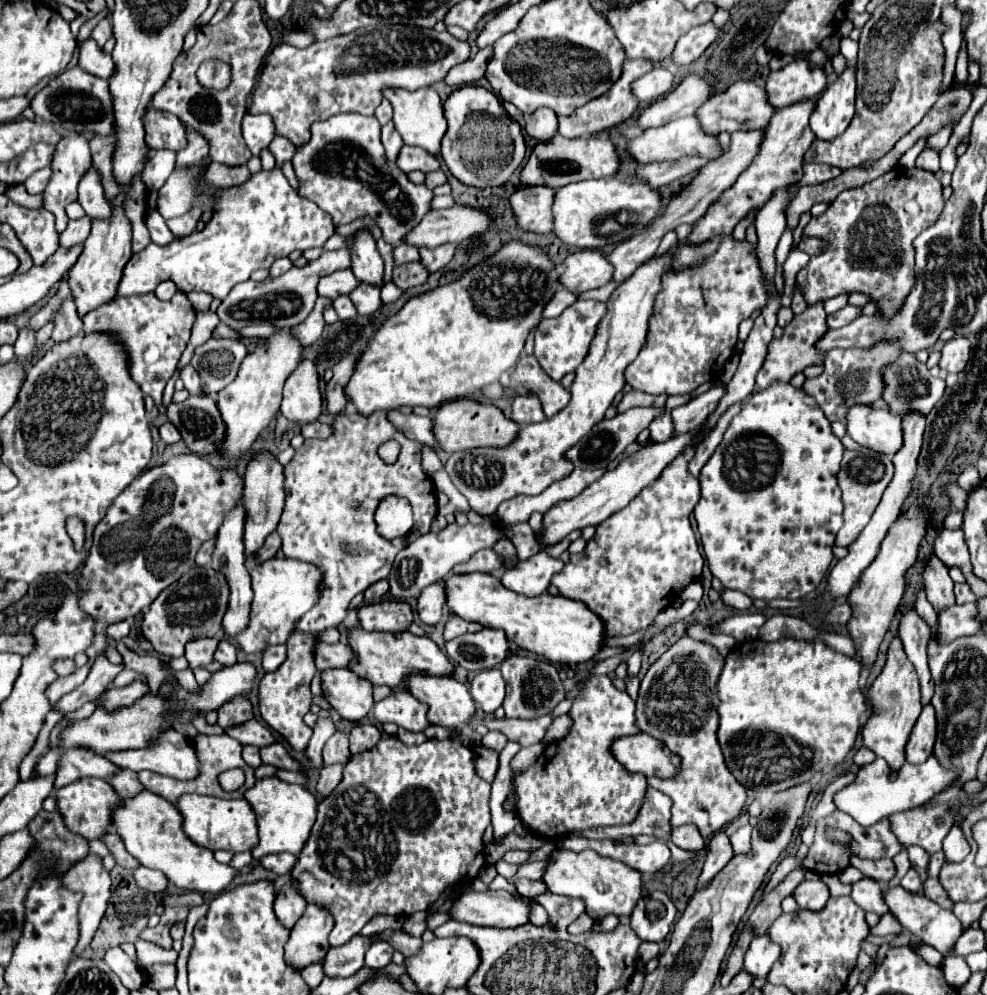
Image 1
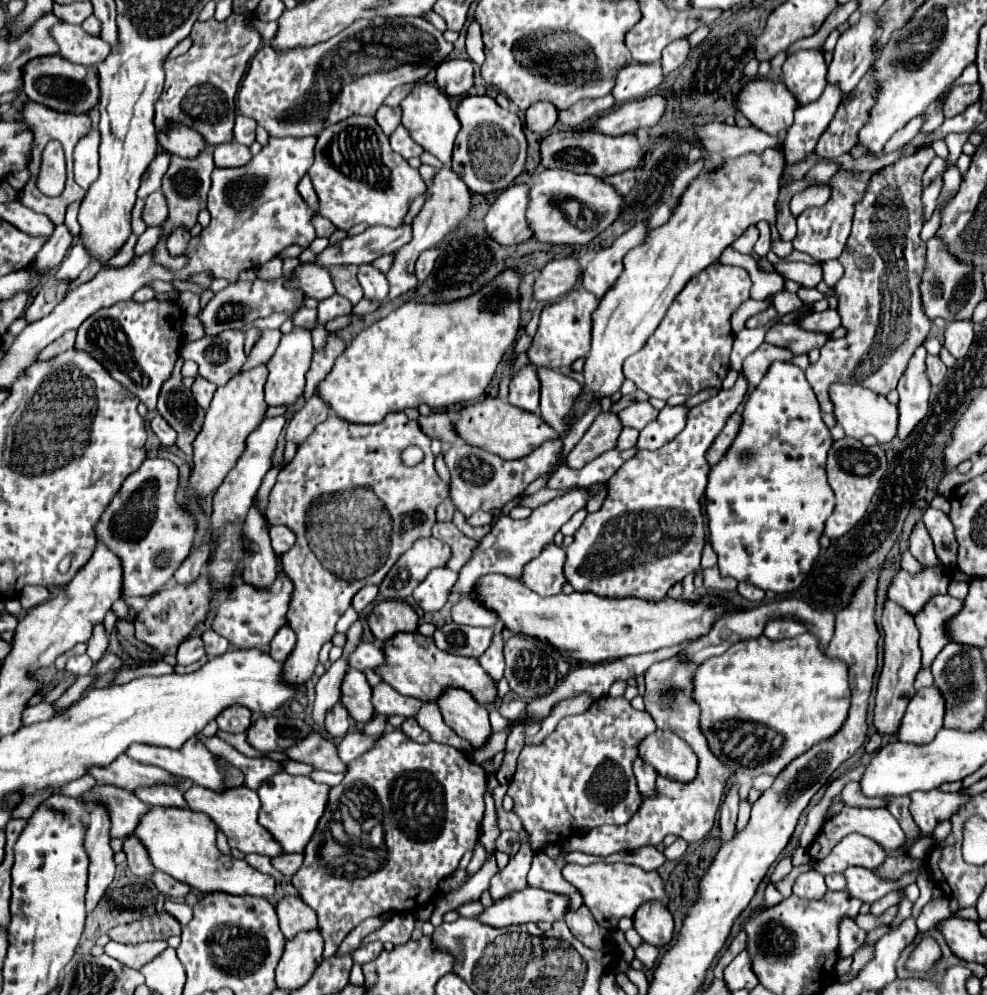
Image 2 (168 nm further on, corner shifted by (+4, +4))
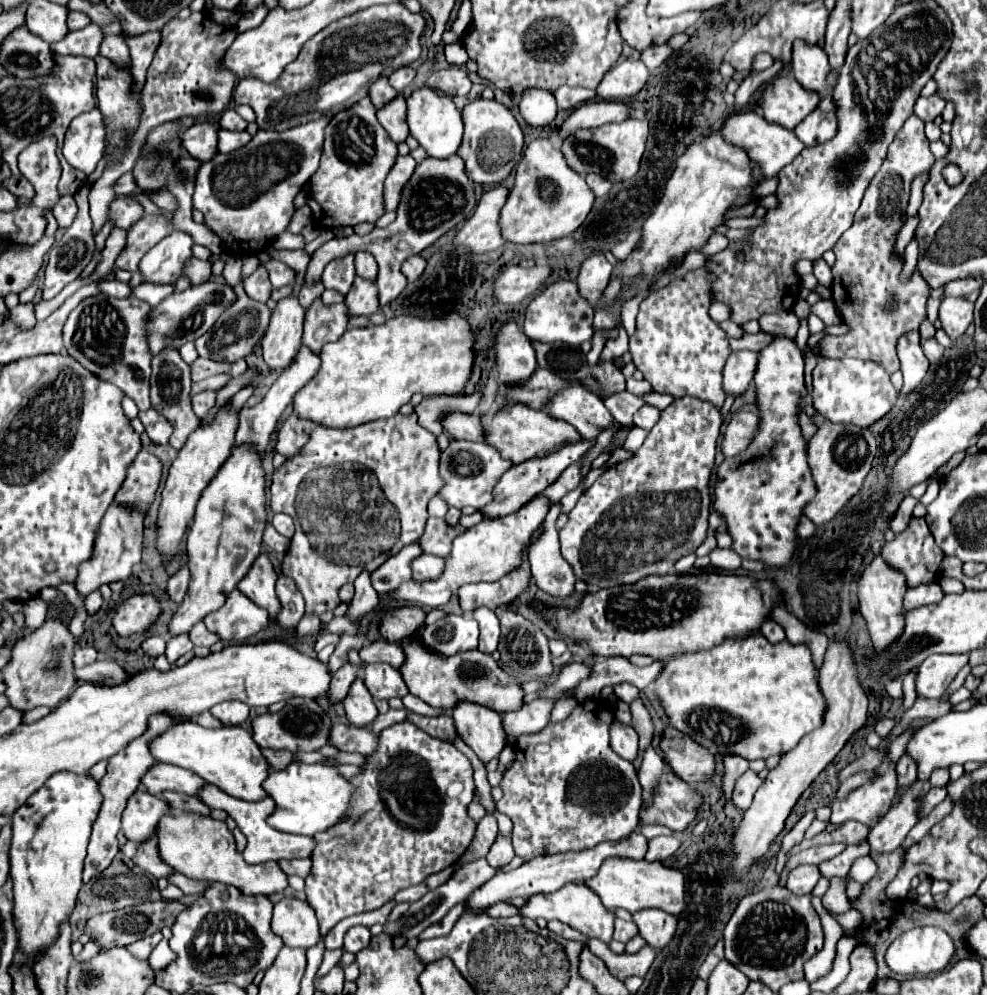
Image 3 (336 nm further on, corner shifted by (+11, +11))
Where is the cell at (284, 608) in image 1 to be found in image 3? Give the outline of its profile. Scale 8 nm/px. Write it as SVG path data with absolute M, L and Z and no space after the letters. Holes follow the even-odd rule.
M232 590L226 604L204 618L208 632L218 634L226 642L242 642L266 628L268 622L268 612L252 604L240 590Z

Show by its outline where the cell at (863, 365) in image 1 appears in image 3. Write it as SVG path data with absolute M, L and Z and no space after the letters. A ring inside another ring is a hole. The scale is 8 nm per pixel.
M912 116L890 144L888 156L880 172L870 182L864 200L854 216L854 224L840 236L834 246L836 264L832 268L832 296L842 322L846 322L852 330L844 336L822 338L820 346L824 358L874 360L890 372L896 372L900 368L896 356L896 338L900 338L904 330L918 328L926 318L926 300L930 296L930 290L918 272L914 272L908 284L902 284L898 280L902 260L896 260L892 256L892 248L898 230L906 222L910 184L916 176L928 172L932 164L934 156L928 148L924 122L918 116Z

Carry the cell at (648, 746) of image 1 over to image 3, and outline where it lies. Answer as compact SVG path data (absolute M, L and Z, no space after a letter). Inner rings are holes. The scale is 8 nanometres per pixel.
M666 728L662 750L672 770L688 784L710 782L716 770L716 758L710 750L696 744L684 732L676 728Z

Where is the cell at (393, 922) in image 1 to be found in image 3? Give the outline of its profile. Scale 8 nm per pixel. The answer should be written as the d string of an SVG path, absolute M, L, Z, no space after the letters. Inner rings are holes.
M342 950L324 952L324 958L322 958L322 964L320 964L318 972L316 972L316 978L324 978L324 976L326 976L334 966L336 966L336 962L340 960L340 954L342 954Z

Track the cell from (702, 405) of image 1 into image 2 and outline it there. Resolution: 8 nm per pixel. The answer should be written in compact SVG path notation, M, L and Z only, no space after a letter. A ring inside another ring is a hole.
M665 405L659 411L659 417L655 421L651 421L651 425L647 425L639 433L639 441L637 441L635 447L639 451L643 451L643 449L655 451L661 445L665 445L667 441L675 439L679 435L679 431L683 429L683 425L685 425L687 413L689 413L689 407L685 407L685 405L679 405L679 407Z

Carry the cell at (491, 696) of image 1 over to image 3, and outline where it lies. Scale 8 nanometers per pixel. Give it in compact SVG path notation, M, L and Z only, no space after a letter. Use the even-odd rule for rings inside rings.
M476 608L476 612L472 612L472 616L476 618L476 622L480 624L480 652L488 652L492 654L498 646L498 638L500 638L500 626L498 626L498 618L490 608Z

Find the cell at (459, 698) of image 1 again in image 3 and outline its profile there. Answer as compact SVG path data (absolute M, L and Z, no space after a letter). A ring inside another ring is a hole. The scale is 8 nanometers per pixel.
M466 702L452 710L452 718L456 722L458 736L476 752L476 756L484 764L500 756L506 746L506 734L502 730L500 714L484 706Z

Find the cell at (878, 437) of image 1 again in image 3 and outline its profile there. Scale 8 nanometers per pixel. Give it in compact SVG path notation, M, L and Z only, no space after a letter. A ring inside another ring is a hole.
M818 358L812 372L812 406L832 422L848 422L856 426L870 426L880 420L896 404L896 388L884 366L872 360L858 358Z

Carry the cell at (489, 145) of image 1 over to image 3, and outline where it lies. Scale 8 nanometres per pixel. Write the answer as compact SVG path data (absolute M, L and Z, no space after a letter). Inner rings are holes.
M476 100L464 108L464 142L458 154L466 162L468 178L476 184L500 184L522 158L524 134L512 112L496 100Z

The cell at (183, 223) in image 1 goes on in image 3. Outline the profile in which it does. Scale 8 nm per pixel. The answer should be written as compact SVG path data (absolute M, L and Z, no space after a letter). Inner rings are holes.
M180 230L168 234L168 238L162 238L140 260L140 274L144 282L176 284L184 276L184 266L194 256L192 246L192 236Z

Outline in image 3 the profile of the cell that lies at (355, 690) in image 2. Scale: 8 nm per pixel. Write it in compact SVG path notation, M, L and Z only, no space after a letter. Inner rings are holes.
M360 678L352 684L352 690L344 698L344 708L346 708L346 718L350 720L350 724L358 728L370 726L374 718L378 716L374 700Z

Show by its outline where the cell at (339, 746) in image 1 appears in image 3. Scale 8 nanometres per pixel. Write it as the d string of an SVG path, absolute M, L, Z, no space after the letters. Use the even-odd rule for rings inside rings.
M346 662L340 670L336 670L336 674L332 676L332 682L330 682L330 690L328 690L328 696L332 702L340 702L344 700L344 696L348 694L352 682L362 674L366 664L362 666L356 666L356 664L350 664Z

